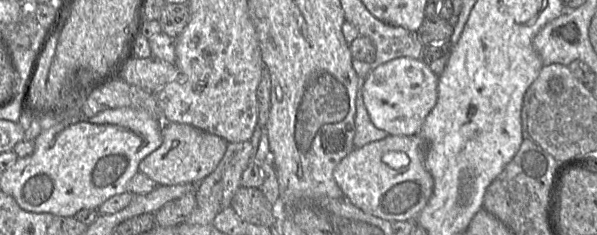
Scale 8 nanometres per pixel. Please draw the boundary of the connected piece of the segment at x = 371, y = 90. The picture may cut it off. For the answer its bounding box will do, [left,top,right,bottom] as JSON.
[362,57,438,135]

